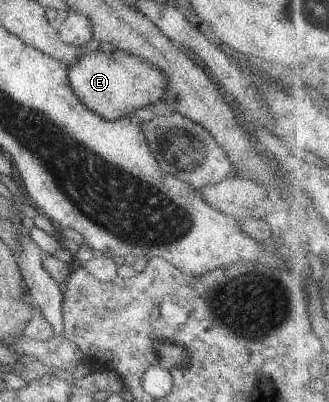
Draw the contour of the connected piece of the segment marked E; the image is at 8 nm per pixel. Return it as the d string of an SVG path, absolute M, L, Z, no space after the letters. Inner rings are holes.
M120 50L114 53L86 51L80 61L68 69L67 77L76 99L101 119L110 121L130 116L131 111L136 109L154 105L162 100L162 93L166 89L166 79L156 65Z

